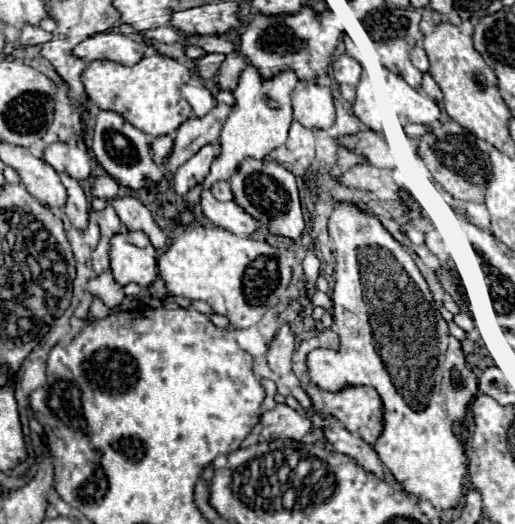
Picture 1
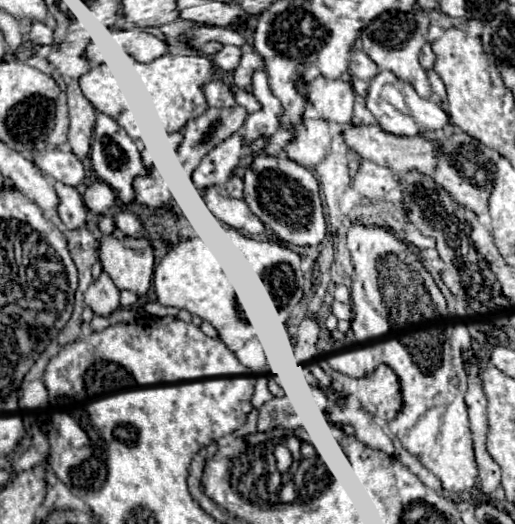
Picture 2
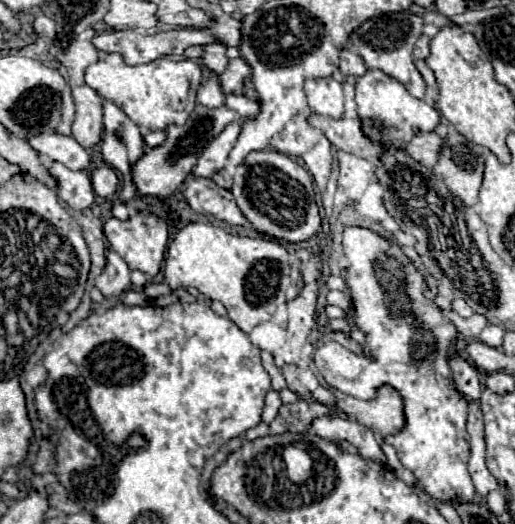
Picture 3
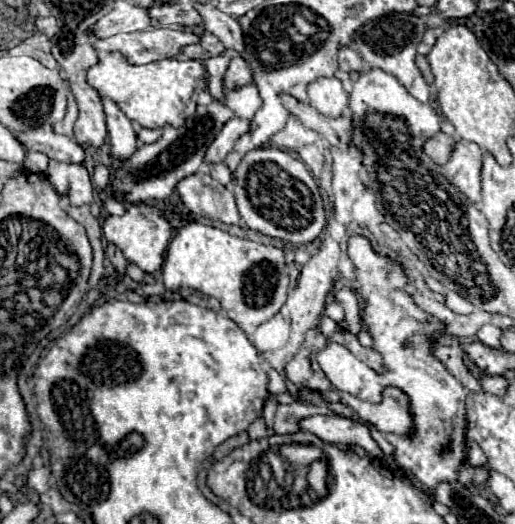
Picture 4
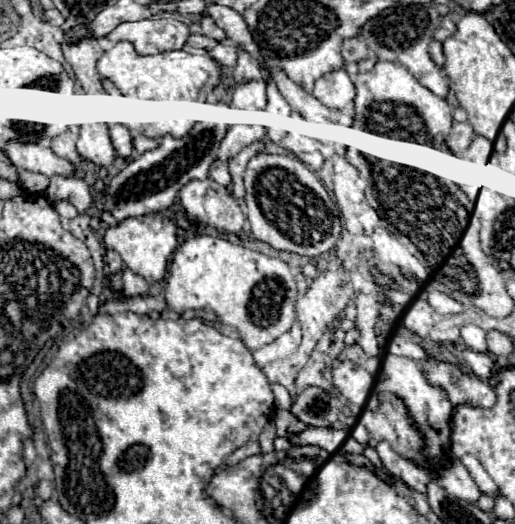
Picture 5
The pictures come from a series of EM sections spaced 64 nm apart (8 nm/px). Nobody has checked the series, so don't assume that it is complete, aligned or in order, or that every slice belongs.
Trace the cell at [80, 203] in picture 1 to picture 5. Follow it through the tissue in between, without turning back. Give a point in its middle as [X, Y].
[61, 190]

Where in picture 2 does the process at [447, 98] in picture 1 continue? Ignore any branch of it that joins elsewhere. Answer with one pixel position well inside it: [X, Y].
[479, 104]

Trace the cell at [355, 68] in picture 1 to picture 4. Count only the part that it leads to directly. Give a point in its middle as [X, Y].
[348, 58]

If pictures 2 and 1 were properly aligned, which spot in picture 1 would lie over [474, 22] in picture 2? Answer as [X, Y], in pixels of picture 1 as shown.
[467, 18]

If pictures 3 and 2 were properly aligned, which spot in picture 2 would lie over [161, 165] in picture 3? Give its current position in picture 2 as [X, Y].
[154, 177]

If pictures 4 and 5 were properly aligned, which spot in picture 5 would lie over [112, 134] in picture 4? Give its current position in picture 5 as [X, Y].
[113, 148]

